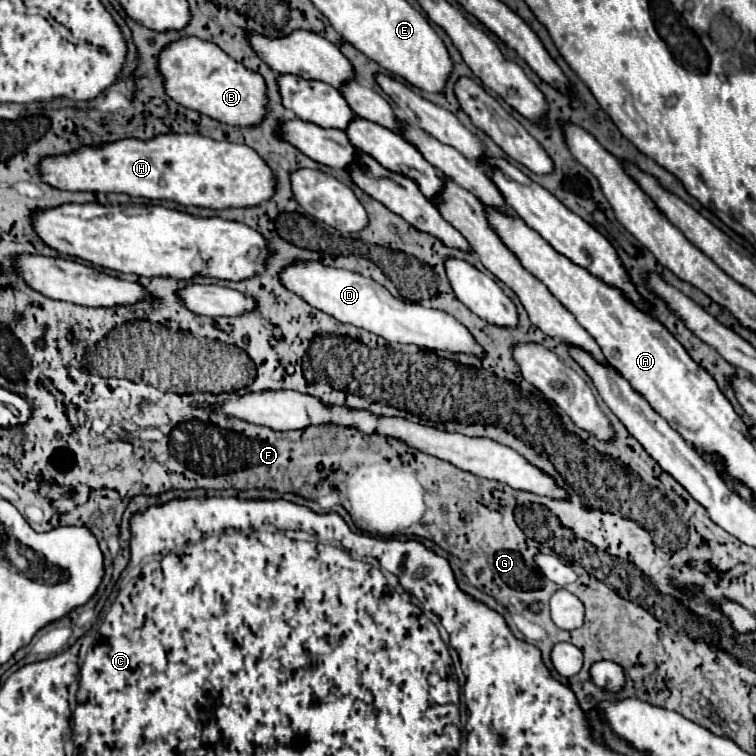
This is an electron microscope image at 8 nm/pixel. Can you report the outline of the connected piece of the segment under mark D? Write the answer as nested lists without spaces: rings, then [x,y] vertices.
[[[297,260],[297,262],[287,264],[279,272],[279,280],[287,290],[291,290],[293,294],[309,302],[313,308],[319,308],[331,314],[339,322],[347,322],[363,330],[369,330],[373,334],[379,334],[387,338],[389,342],[415,344],[427,350],[449,350],[453,354],[465,352],[465,354],[483,356],[481,346],[473,342],[473,336],[469,334],[469,330],[461,326],[453,316],[441,310],[425,308],[421,304],[403,302],[399,298],[393,298],[381,284],[357,272],[325,266],[317,260]]]

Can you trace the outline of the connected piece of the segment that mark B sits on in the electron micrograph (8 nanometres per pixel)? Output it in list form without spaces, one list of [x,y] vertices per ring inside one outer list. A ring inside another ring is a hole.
[[[195,36],[169,42],[157,56],[157,68],[163,76],[167,96],[185,108],[197,110],[229,126],[253,126],[263,118],[267,108],[263,76],[245,70],[239,62],[233,62],[233,58],[213,42]]]

